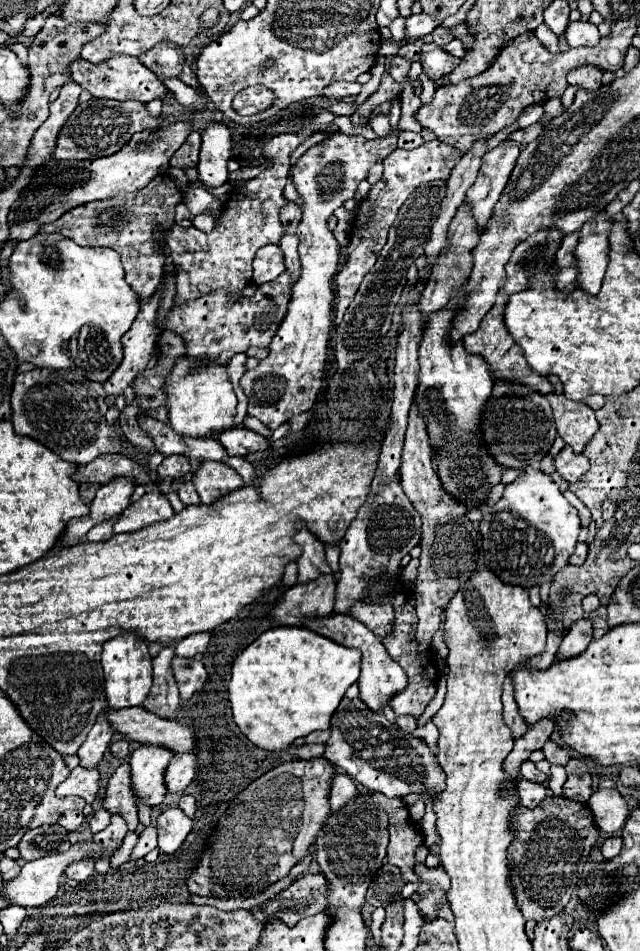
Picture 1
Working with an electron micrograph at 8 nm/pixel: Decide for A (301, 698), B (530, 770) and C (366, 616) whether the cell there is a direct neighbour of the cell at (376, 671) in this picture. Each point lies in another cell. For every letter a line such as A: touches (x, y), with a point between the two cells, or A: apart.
A: touches (338, 643)
B: apart
C: touches (364, 625)

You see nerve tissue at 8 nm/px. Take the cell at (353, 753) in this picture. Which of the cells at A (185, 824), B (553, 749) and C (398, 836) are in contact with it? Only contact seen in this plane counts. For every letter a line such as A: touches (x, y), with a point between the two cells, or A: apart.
A: apart
B: apart
C: touches (385, 795)

